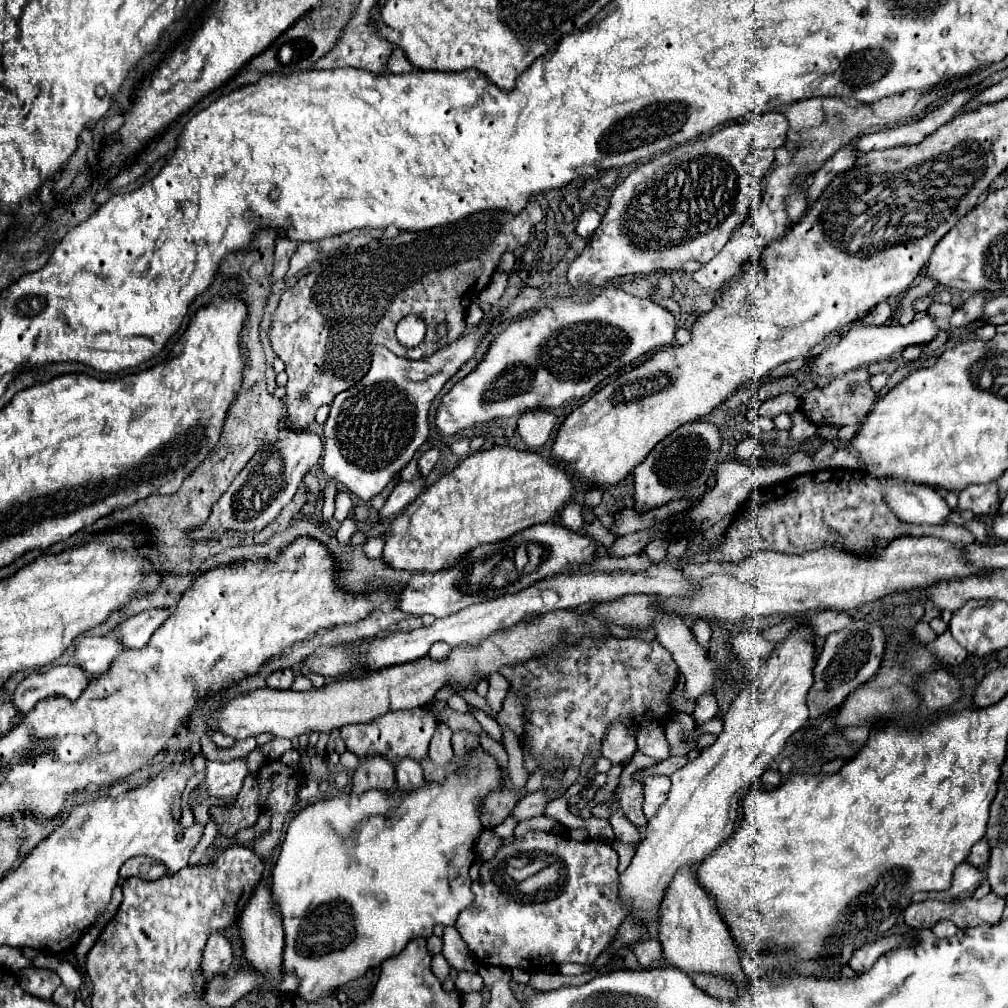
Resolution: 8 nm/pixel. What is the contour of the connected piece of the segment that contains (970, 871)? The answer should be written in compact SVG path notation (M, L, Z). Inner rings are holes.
M962 863L956 867L956 875L954 875L954 881L952 881L952 887L948 891L930 891L930 893L914 893L912 897L912 903L922 903L926 899L938 899L938 901L944 901L944 903L950 903L950 901L962 901L962 899L968 899L972 897L972 893L978 889L982 881L982 873L978 867L974 865L968 865L968 863Z

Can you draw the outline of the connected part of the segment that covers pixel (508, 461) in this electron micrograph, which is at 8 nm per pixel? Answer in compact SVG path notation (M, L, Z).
M494 445L488 451L476 451L466 457L452 473L440 477L434 485L426 487L420 497L412 505L406 507L402 515L398 515L388 529L386 547L382 551L382 559L394 569L408 571L440 571L458 561L470 549L482 543L502 541L526 527L554 521L558 509L568 503L572 495L572 479L558 467L542 459L532 451L518 451L506 445Z

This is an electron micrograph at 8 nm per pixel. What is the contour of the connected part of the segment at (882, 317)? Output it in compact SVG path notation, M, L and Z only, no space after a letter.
M882 301L880 305L876 305L876 309L872 309L864 319L862 319L862 325L872 325L872 327L880 327L884 325L892 315L892 309L886 301Z

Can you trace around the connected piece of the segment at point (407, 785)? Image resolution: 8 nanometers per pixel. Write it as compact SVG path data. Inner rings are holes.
M400 759L396 765L396 783L398 789L418 789L424 785L422 767L416 759Z

